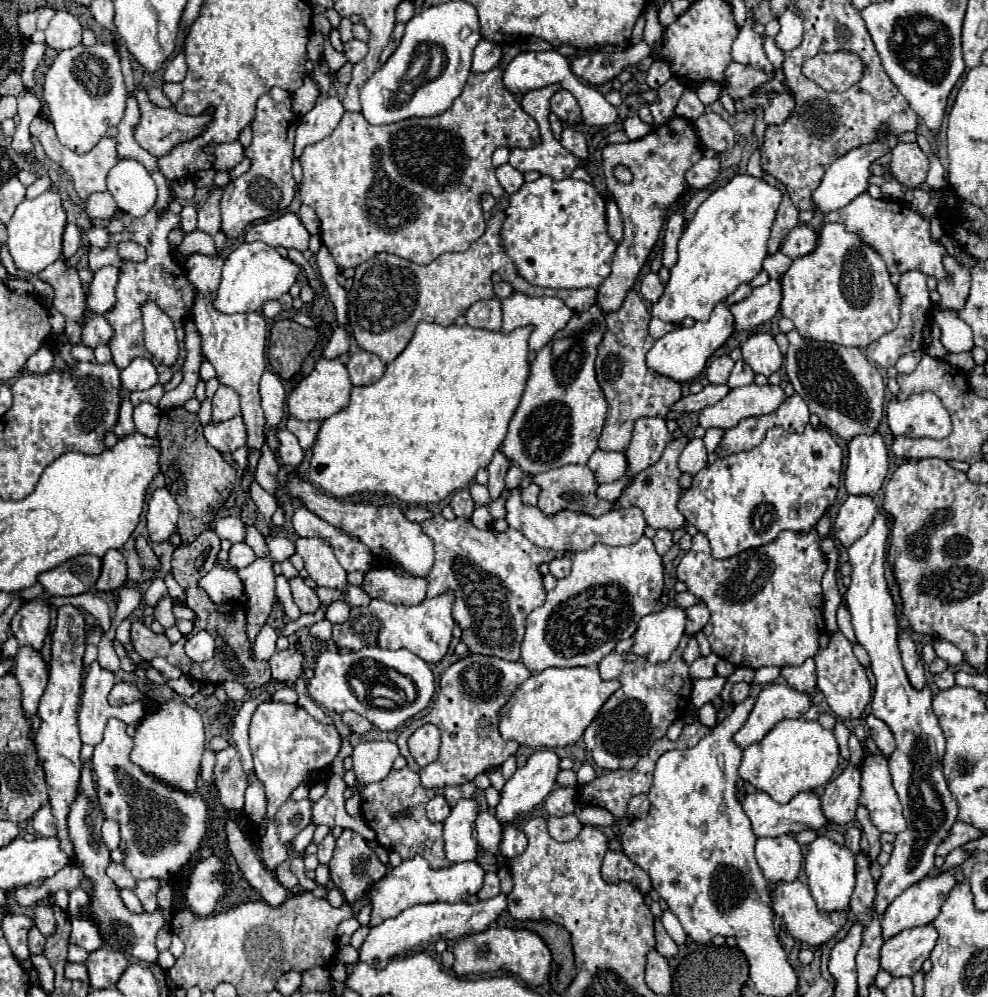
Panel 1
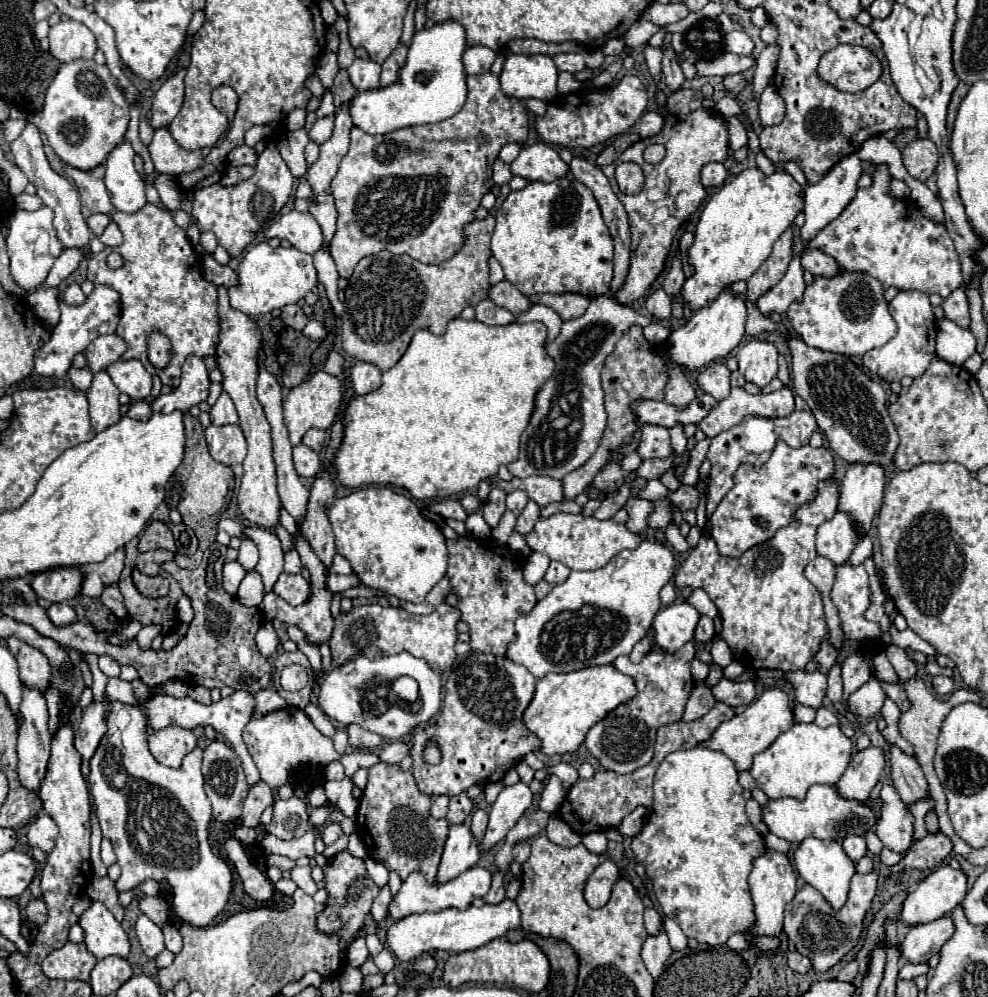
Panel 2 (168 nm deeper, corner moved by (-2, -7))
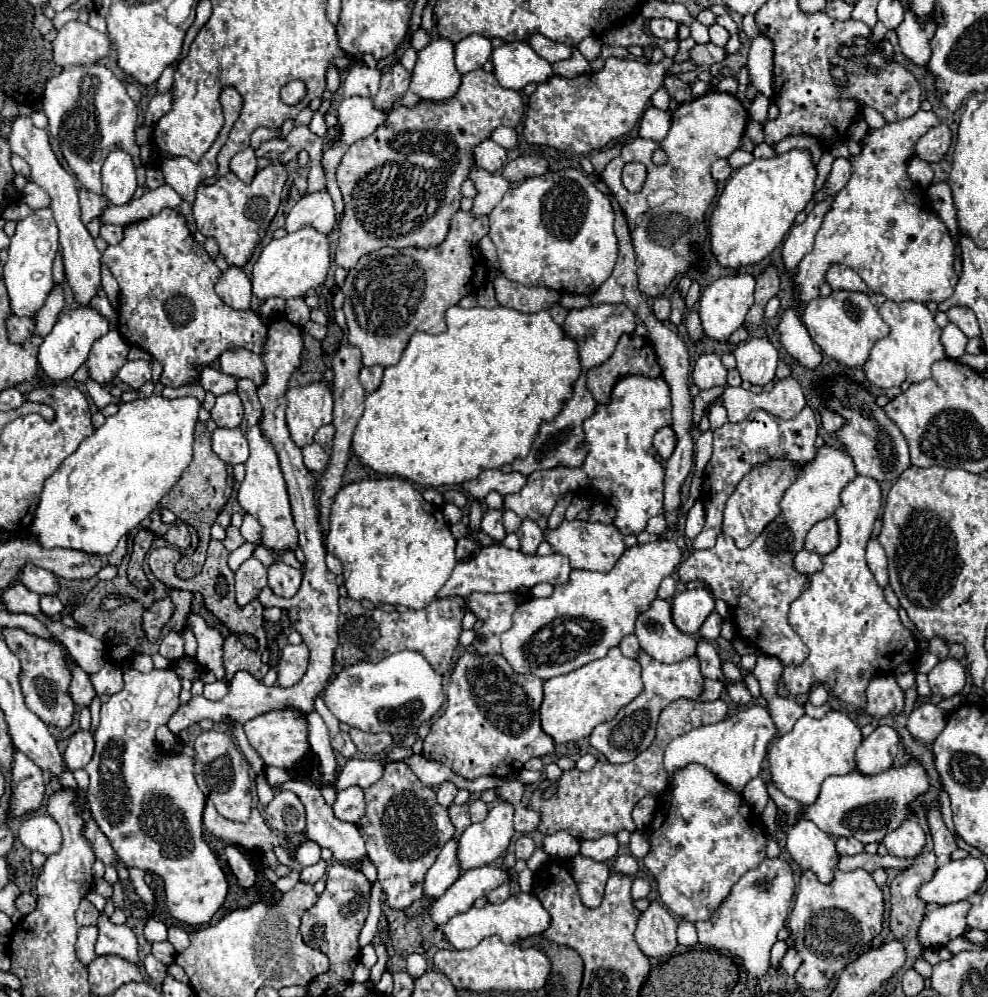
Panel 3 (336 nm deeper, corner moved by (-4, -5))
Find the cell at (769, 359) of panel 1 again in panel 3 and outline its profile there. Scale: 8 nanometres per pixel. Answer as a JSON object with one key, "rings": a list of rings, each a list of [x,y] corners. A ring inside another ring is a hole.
{"rings":[[[750,339],[740,343],[734,351],[736,355],[736,369],[740,377],[750,381],[752,385],[768,385],[774,379],[776,365],[778,365],[778,351],[768,339]]]}

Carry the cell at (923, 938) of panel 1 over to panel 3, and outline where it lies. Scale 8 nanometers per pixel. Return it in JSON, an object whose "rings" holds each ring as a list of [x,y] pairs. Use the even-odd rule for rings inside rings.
{"rings":[[[968,899],[932,907],[920,925],[920,943],[924,947],[936,947],[960,937],[966,931],[966,915],[970,907],[972,903]]]}

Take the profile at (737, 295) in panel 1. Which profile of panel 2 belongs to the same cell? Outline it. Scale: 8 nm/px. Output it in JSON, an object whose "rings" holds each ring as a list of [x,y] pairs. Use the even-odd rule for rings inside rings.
{"rings":[[[744,297],[748,309],[746,335],[758,335],[758,331],[778,331],[792,353],[792,383],[796,393],[808,403],[810,411],[816,417],[818,427],[826,435],[834,453],[838,453],[848,463],[876,463],[888,465],[894,459],[894,451],[898,447],[898,433],[888,415],[886,393],[880,381],[870,379],[856,363],[846,359],[844,355],[822,351],[816,347],[808,347],[800,337],[794,337],[782,323],[774,323],[764,317],[758,307]]]}

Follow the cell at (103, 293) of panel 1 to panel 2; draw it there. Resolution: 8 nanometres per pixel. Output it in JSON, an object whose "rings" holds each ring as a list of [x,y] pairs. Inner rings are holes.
{"rings":[[[96,285],[94,291],[86,297],[86,301],[78,307],[70,307],[70,305],[62,305],[62,317],[58,327],[52,331],[50,341],[40,347],[36,351],[34,363],[36,363],[36,373],[44,375],[44,377],[58,377],[64,379],[66,371],[72,365],[72,357],[80,351],[84,351],[98,335],[106,335],[106,333],[114,333],[118,319],[120,319],[120,305],[104,305],[106,303],[116,303],[118,301],[118,293],[112,287],[106,285]]]}

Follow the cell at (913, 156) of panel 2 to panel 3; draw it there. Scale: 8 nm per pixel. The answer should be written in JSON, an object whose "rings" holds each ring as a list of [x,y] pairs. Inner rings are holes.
{"rings":[[[940,123],[920,137],[920,141],[916,143],[916,155],[928,163],[942,161],[950,149],[950,143],[952,143],[952,131],[948,125]]]}

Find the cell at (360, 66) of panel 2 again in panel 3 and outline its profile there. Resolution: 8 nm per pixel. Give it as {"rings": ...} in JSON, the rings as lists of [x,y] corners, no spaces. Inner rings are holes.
{"rings":[[[350,67],[346,81],[344,81],[344,97],[374,97],[380,87],[380,67]]]}

